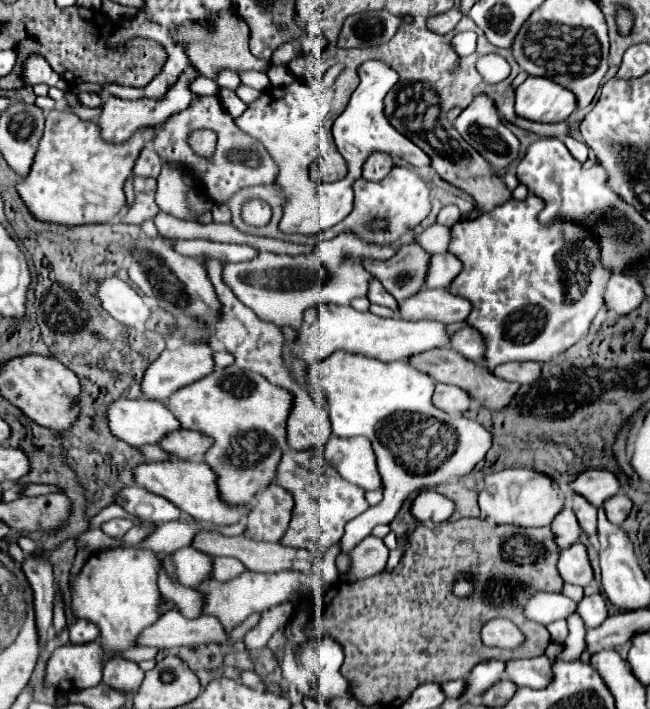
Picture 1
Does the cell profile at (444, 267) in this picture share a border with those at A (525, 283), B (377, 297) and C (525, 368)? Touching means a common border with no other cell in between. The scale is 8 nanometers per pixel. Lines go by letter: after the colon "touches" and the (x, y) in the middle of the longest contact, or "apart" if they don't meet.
A: touches (461, 268)
B: apart
C: apart

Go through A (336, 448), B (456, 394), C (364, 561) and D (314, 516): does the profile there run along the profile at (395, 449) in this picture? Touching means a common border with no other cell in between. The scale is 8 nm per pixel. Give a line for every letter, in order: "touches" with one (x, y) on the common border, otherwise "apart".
A: touches (373, 451)
B: touches (438, 407)
C: touches (358, 543)
D: touches (349, 521)

